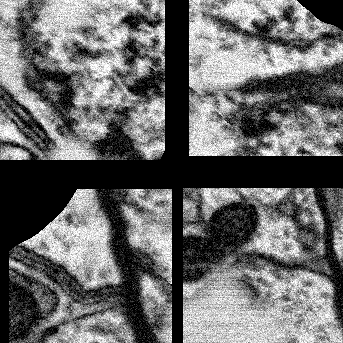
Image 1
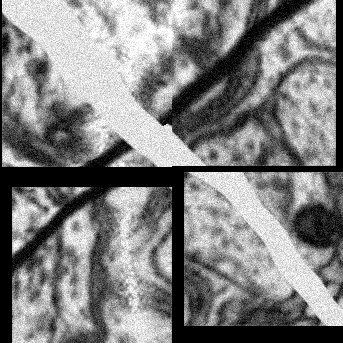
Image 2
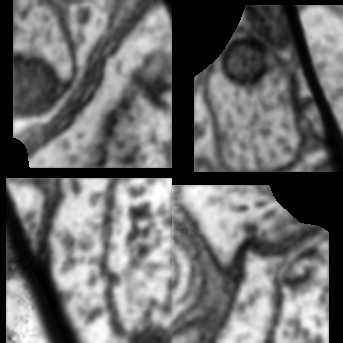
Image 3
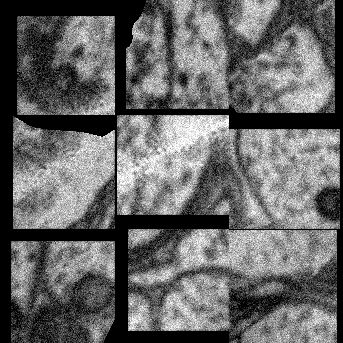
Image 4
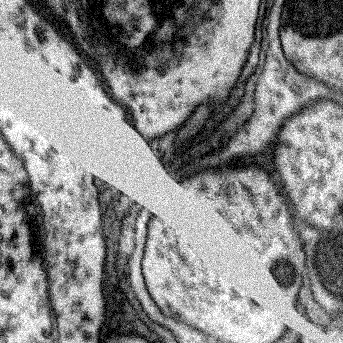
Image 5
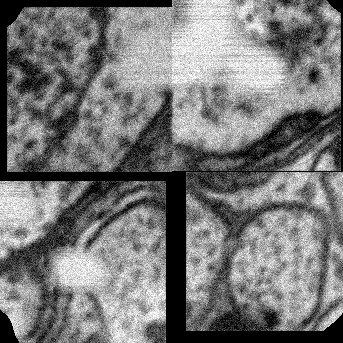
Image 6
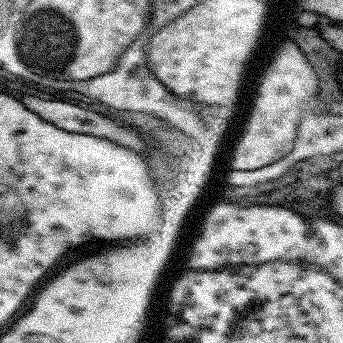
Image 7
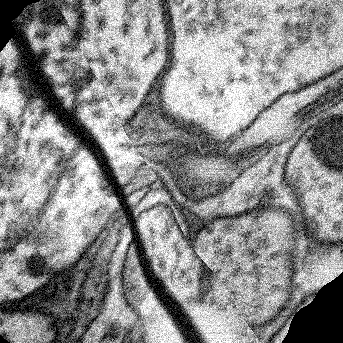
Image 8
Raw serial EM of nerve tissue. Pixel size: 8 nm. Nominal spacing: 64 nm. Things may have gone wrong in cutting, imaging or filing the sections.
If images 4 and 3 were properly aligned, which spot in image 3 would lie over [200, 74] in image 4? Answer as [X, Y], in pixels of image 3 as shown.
[73, 268]

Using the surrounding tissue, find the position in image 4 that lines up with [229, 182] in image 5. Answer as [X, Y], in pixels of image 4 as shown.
[330, 320]

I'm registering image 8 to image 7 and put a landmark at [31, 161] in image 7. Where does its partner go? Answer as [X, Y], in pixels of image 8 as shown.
[252, 62]

